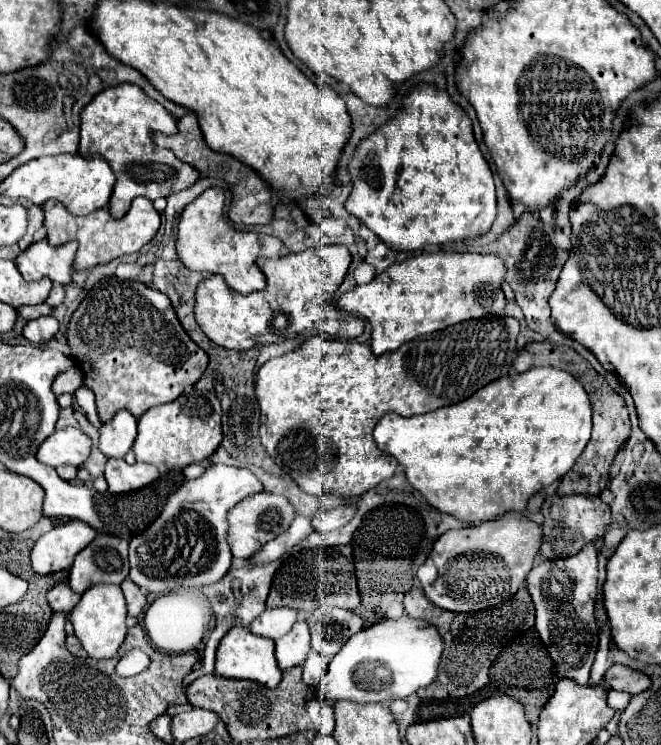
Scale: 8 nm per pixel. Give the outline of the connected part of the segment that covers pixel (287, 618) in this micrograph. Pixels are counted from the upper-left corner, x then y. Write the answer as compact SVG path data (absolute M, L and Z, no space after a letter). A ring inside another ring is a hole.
M278 607L278 609L266 609L262 615L258 615L250 623L250 631L268 639L278 639L290 631L290 627L296 623L298 613L290 607Z

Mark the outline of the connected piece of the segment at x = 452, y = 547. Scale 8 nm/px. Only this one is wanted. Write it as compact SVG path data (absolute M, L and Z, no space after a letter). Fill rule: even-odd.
M506 513L478 527L452 529L440 535L426 561L418 569L418 581L426 597L440 609L472 613L490 609L510 599L524 583L540 551L542 529L522 513Z

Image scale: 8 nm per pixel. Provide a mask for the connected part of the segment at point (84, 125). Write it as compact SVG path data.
M130 83L104 89L82 109L78 153L82 157L102 155L110 163L116 175L114 191L110 197L110 215L114 219L126 215L134 197L142 195L150 201L158 197L168 197L190 187L200 177L194 167L176 159L174 153L158 149L154 145L152 135L158 131L167 136L176 134L177 120L170 117L170 113L166 113L162 105L150 101L150 97L146 97L140 87Z

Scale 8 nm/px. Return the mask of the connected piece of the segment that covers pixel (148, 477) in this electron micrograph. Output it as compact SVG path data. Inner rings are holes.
M108 459L104 475L110 485L110 493L126 493L142 489L158 479L158 469L148 463L128 465L124 459Z

